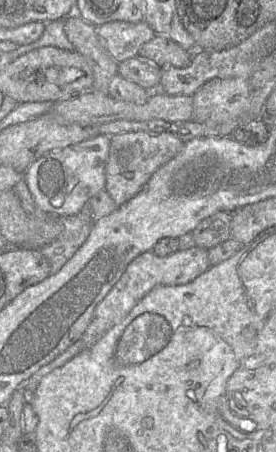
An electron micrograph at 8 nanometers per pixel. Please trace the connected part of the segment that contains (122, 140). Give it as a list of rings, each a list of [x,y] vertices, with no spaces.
[[[137,131],[110,137],[109,155],[105,167],[105,190],[118,206],[139,193],[153,173],[173,159],[182,150],[185,143],[170,132],[150,134]]]

